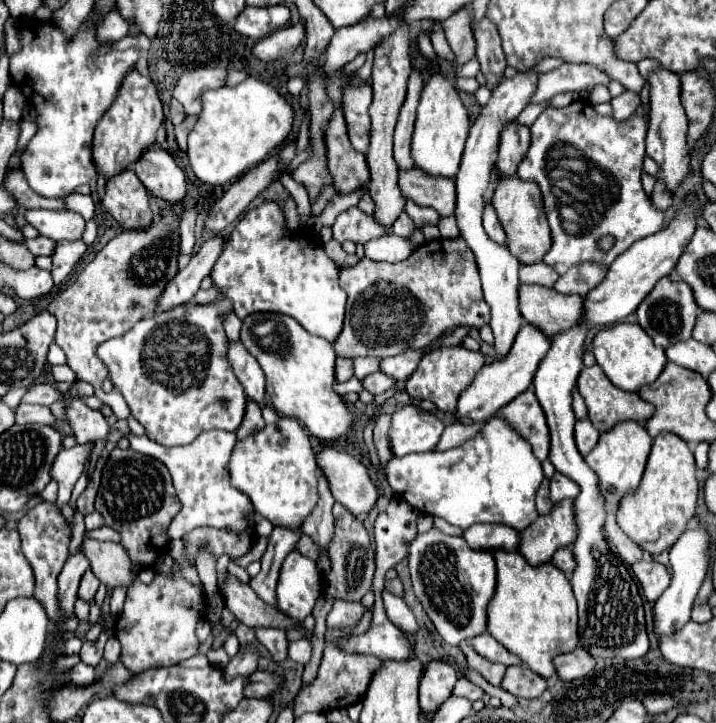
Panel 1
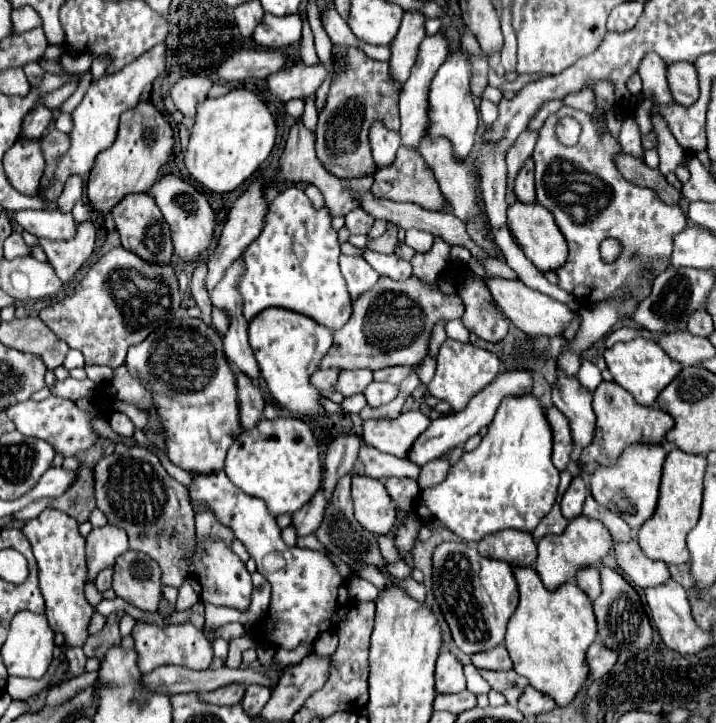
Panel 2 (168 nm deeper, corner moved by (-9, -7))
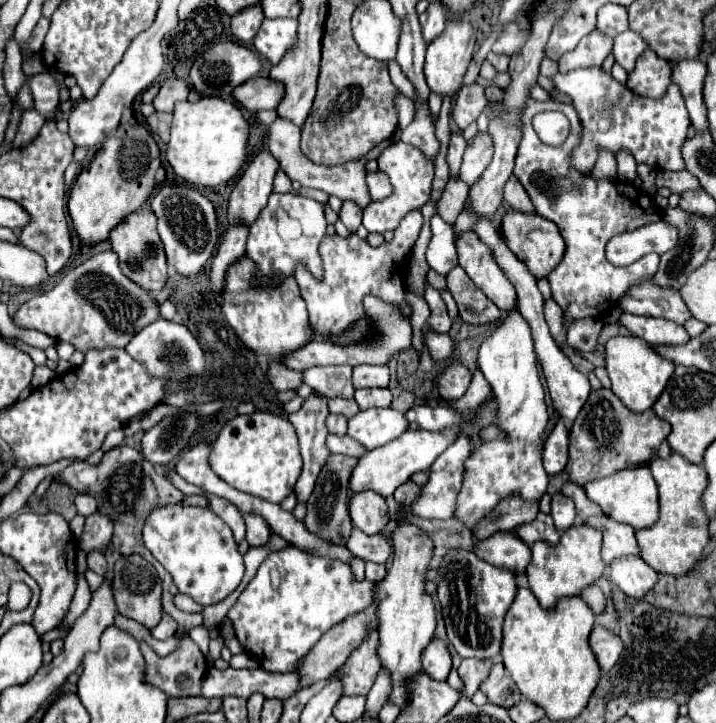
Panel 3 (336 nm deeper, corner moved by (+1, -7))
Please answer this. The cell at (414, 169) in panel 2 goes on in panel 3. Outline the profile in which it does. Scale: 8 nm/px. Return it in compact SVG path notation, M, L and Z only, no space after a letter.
M376 170L376 172L368 172L366 174L366 184L368 184L368 192L370 192L370 198L376 202L376 200L382 200L384 196L388 196L388 192L392 190L390 184L388 184L388 176L384 176L384 172Z

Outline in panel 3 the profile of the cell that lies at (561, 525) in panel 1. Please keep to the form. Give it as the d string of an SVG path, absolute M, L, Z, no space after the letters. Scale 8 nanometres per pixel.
M584 524L568 528L568 532L562 534L560 542L556 546L536 542L532 546L532 562L526 568L526 576L530 582L530 590L538 598L542 608L556 608L556 602L566 596L580 596L584 588L592 586L598 578L604 576L606 564L600 556L602 546L602 534L594 528L588 528Z

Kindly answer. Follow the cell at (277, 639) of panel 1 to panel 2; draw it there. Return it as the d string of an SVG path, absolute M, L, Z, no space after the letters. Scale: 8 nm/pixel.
M320 490L318 496L314 496L314 502L310 502L306 508L302 508L302 512L296 512L292 516L292 526L296 528L298 538L304 538L316 532L316 528L320 526L324 518L324 508L326 508L326 502Z

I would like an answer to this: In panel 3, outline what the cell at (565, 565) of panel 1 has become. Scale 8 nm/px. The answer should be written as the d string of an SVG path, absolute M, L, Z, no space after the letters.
M594 584L592 588L586 588L582 592L582 598L586 600L586 604L592 608L594 614L602 614L604 608L606 608L606 596L602 594L602 590Z

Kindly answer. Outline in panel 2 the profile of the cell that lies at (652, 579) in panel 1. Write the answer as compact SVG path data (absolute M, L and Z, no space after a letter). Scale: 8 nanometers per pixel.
M636 538L630 544L616 544L618 566L622 568L628 582L638 588L654 588L670 580L670 570L660 560L650 560L642 554Z

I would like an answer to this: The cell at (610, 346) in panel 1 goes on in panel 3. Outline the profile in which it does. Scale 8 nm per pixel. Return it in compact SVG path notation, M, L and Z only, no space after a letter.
M616 336L606 344L606 370L612 380L612 392L626 408L640 414L650 410L674 374L674 364L656 356L656 352L636 336Z

